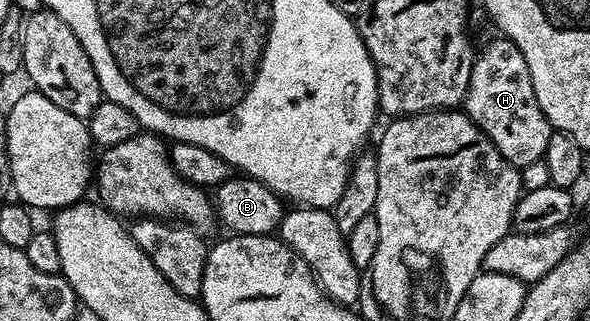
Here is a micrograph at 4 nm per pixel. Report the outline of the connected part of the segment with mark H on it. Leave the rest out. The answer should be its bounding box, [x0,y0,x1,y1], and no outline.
[461,35,553,167]

